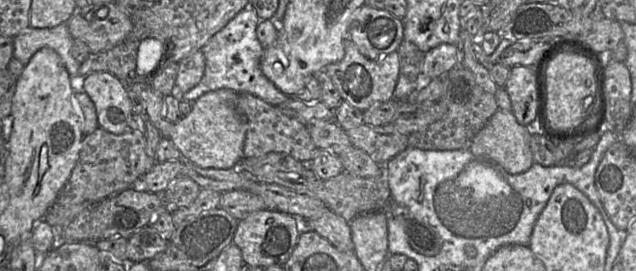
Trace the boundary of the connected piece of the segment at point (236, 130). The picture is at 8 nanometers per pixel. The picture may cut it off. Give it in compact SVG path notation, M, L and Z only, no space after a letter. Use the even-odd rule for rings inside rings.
M219 89L199 97L190 113L174 124L170 141L181 152L183 160L200 168L233 169L243 158L247 124L237 109L239 94Z

